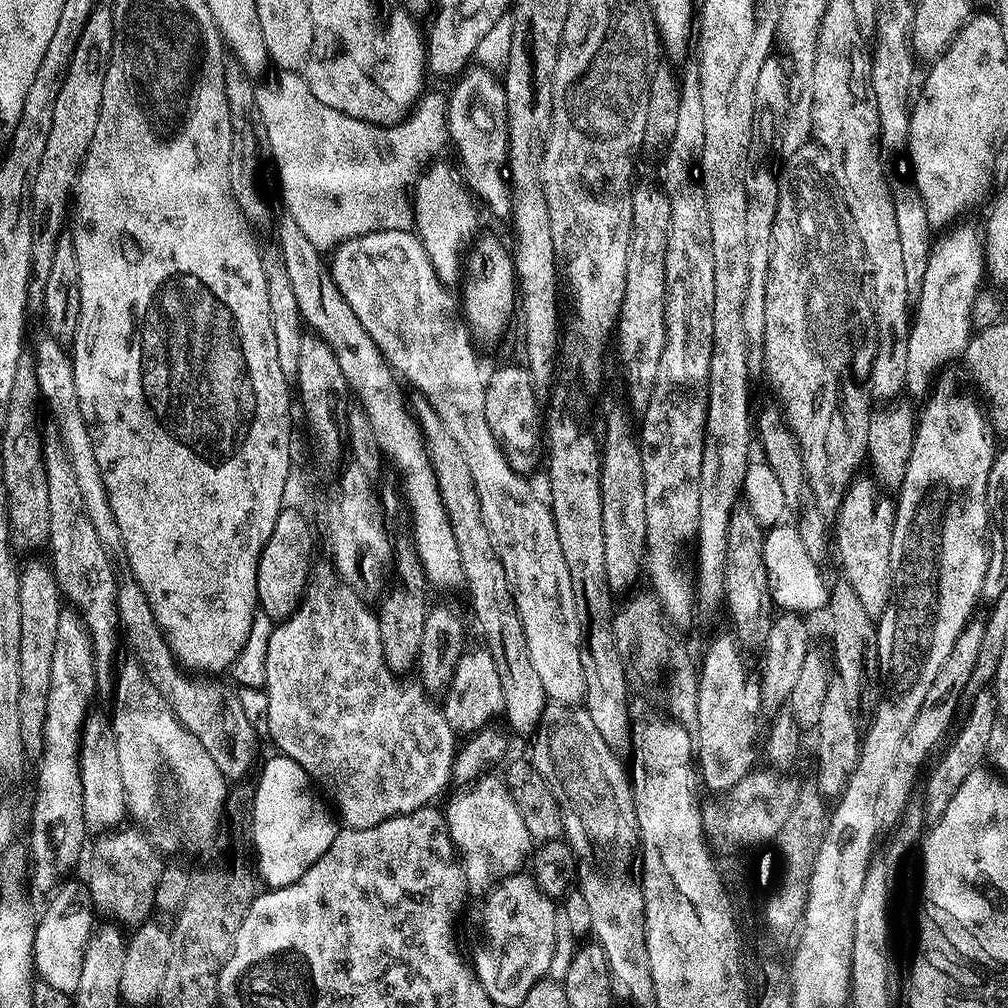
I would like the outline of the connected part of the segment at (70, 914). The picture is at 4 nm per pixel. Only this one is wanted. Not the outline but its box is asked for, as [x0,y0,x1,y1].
[34,878,94,994]

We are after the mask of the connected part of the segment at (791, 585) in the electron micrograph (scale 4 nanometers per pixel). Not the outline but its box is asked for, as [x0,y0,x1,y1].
[764,524,829,614]

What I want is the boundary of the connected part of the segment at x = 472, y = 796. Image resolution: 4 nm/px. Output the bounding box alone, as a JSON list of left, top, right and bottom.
[446,774,534,889]

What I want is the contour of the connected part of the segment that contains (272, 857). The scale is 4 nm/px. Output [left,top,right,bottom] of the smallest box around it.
[250,754,338,889]

